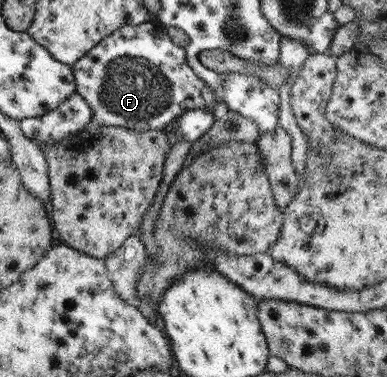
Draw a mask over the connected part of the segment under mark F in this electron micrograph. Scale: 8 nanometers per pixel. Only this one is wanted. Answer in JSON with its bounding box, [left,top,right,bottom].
[71,20,223,131]

